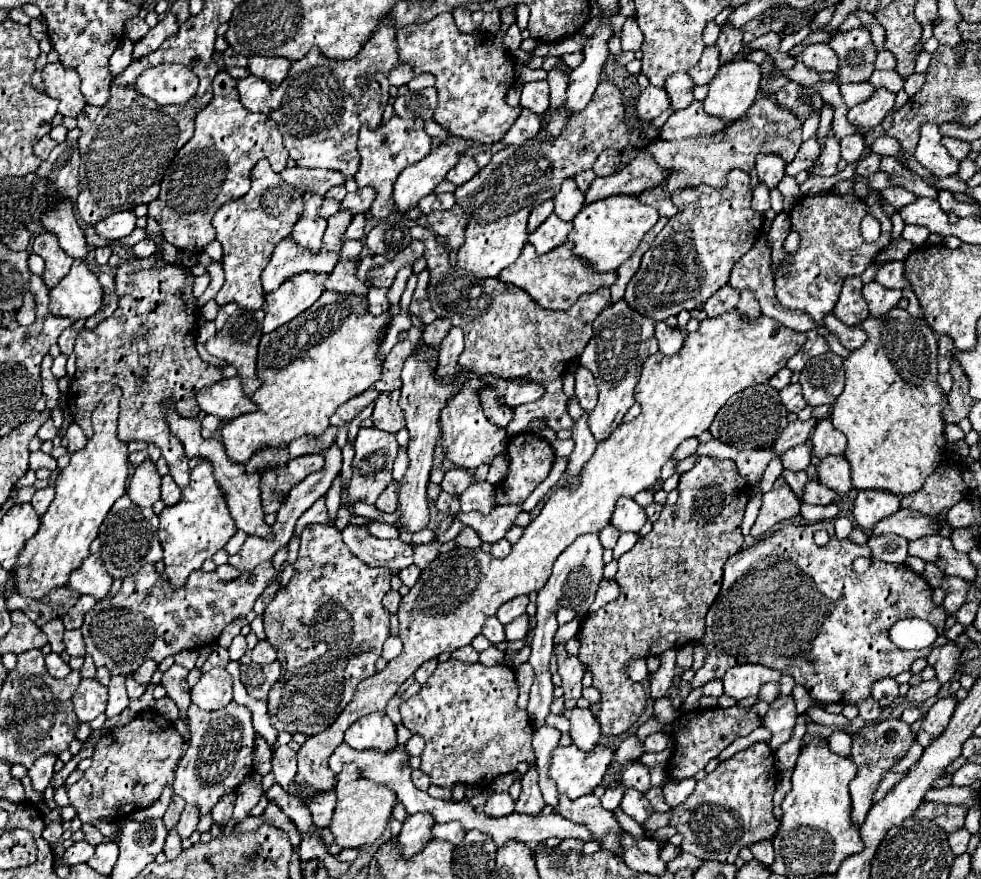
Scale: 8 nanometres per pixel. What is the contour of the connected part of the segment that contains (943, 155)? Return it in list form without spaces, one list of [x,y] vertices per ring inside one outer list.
[[[923,124],[921,136],[915,148],[915,158],[935,176],[949,176],[957,174],[959,162],[951,160],[947,148],[941,144],[941,134],[935,124]]]

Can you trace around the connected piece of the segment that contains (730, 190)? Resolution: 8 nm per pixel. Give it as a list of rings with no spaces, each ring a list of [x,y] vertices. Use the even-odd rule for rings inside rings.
[[[743,170],[727,174],[727,184],[719,190],[699,186],[673,192],[677,214],[645,252],[637,274],[625,290],[627,304],[639,314],[667,320],[681,310],[699,308],[709,296],[729,282],[735,262],[751,250],[763,228],[763,216],[751,208],[751,180]]]

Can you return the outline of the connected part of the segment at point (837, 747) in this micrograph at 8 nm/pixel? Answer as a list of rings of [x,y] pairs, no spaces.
[[[835,730],[829,736],[829,748],[841,756],[849,756],[849,748],[851,748],[851,736],[843,730]]]

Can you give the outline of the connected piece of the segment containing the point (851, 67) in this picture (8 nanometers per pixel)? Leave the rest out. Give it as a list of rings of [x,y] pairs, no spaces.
[[[865,28],[839,32],[831,38],[829,46],[839,58],[837,82],[867,82],[875,70],[877,48]]]

